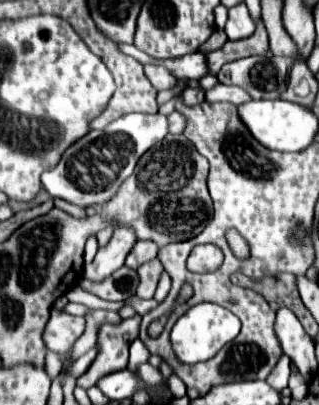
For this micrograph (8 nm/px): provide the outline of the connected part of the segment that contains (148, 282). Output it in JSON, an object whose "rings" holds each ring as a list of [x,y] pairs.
{"rings":[[[153,259],[145,265],[139,267],[139,289],[137,289],[137,297],[141,299],[151,299],[159,281],[159,275],[163,273],[163,265],[159,259]]]}

